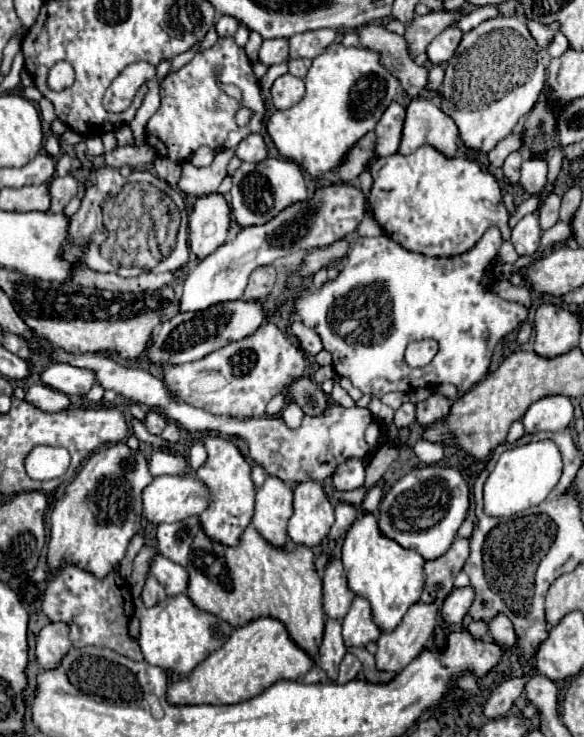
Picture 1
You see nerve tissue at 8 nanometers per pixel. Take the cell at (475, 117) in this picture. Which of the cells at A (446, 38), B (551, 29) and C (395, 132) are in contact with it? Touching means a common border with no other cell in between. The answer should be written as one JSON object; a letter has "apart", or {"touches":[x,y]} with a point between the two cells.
{"A":{"touches":[455,51]},"B":{"touches":[532,35]},"C":"apart"}

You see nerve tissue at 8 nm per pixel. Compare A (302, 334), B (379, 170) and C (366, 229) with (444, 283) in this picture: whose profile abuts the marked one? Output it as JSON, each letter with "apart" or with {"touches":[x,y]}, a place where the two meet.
{"A":{"touches":[314,331]},"B":{"touches":[444,256]},"C":{"touches":[370,236]}}

